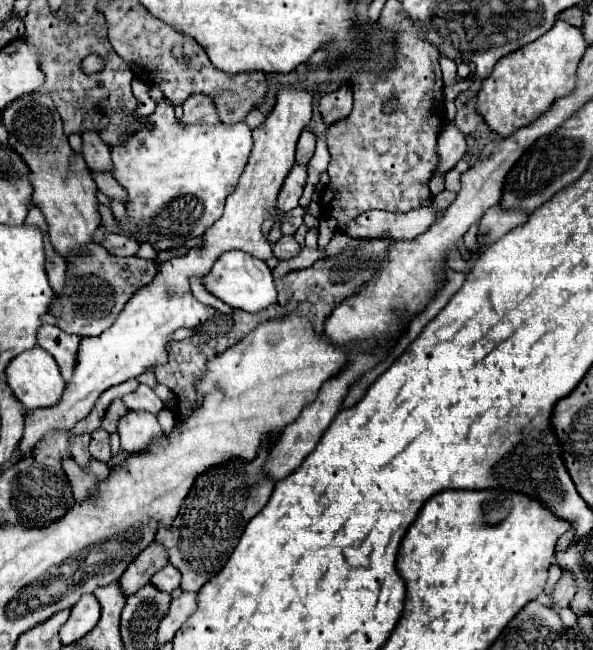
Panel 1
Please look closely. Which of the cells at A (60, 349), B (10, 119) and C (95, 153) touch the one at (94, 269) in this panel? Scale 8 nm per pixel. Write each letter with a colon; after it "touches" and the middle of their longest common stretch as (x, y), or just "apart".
A: touches (68, 332)
B: touches (80, 252)
C: apart

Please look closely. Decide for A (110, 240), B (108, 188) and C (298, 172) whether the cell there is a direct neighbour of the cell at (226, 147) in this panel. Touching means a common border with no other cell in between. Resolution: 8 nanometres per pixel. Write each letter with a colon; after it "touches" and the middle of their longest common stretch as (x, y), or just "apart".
A: touches (133, 237)
B: touches (122, 187)
C: apart

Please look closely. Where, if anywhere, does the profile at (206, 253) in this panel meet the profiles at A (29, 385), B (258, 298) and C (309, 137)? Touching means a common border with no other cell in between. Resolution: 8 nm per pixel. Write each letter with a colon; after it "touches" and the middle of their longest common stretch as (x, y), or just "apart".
A: touches (51, 405)
B: touches (228, 252)
C: touches (296, 145)

